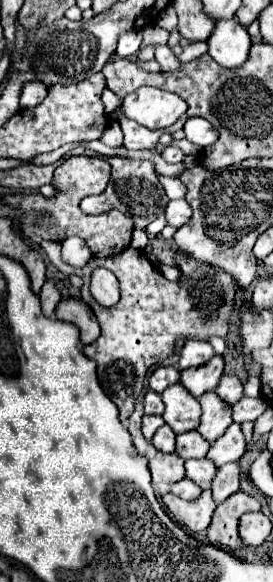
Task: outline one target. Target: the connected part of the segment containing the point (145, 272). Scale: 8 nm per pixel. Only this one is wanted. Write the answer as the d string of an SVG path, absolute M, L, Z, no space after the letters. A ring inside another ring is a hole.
M127 248L111 258L91 258L91 262L79 270L71 268L71 274L83 278L81 298L93 308L101 326L101 336L93 344L85 346L83 354L97 362L99 382L105 394L117 404L123 424L127 424L135 410L149 366L167 360L175 352L175 342L179 338L207 342L211 336L227 338L229 334L231 318L239 302L239 284L227 272L197 258L181 256L179 268L179 282L169 282L161 276L161 272L157 272L155 265L149 264L143 252L133 248ZM99 266L113 270L121 284L121 300L111 308L99 306L89 292L91 272Z

